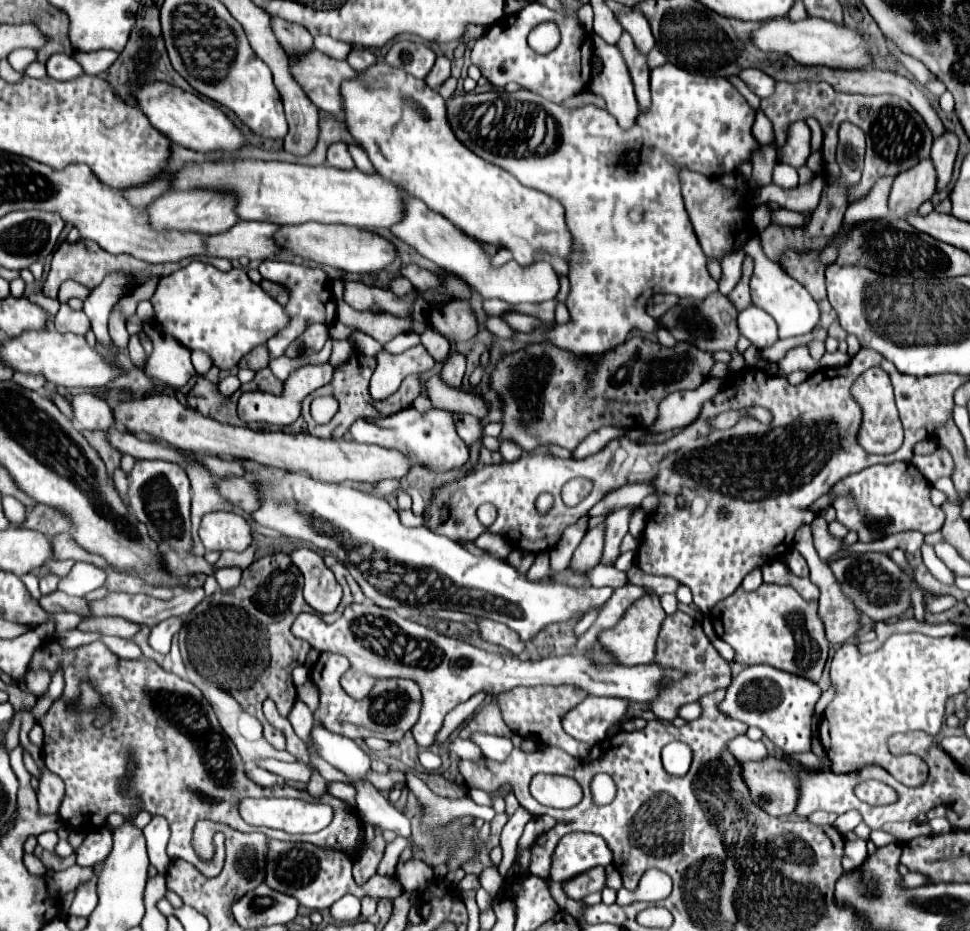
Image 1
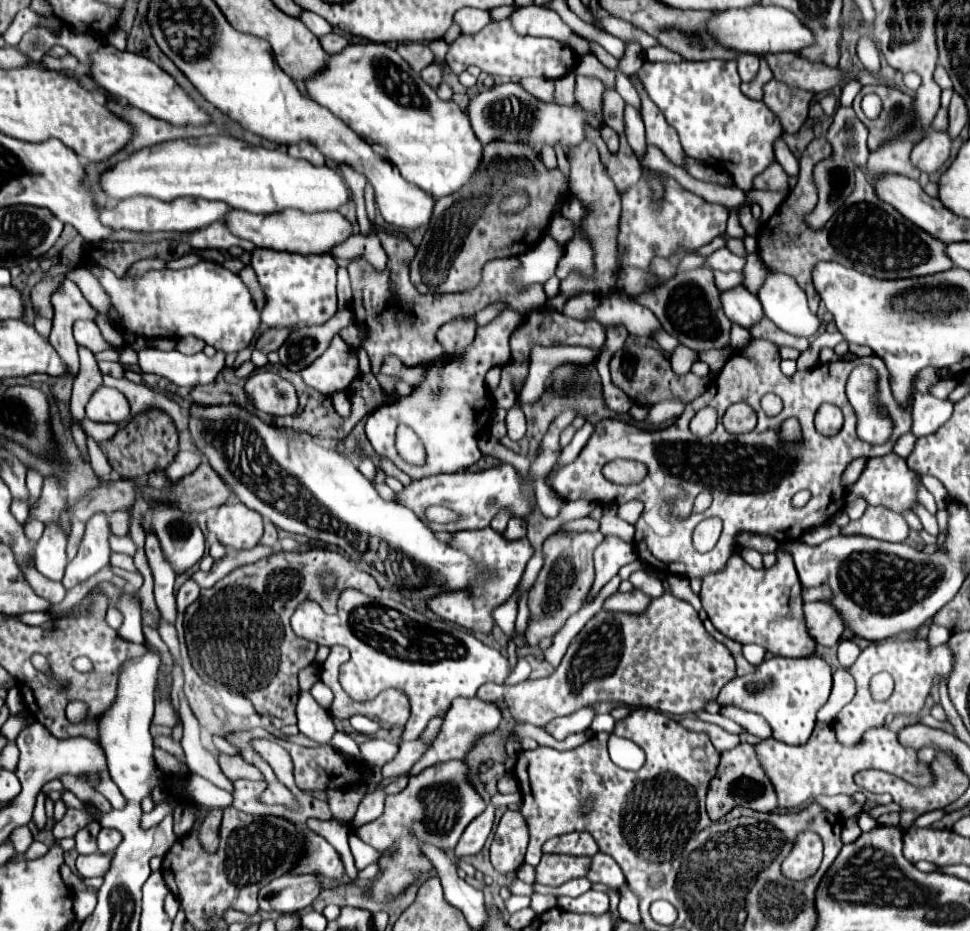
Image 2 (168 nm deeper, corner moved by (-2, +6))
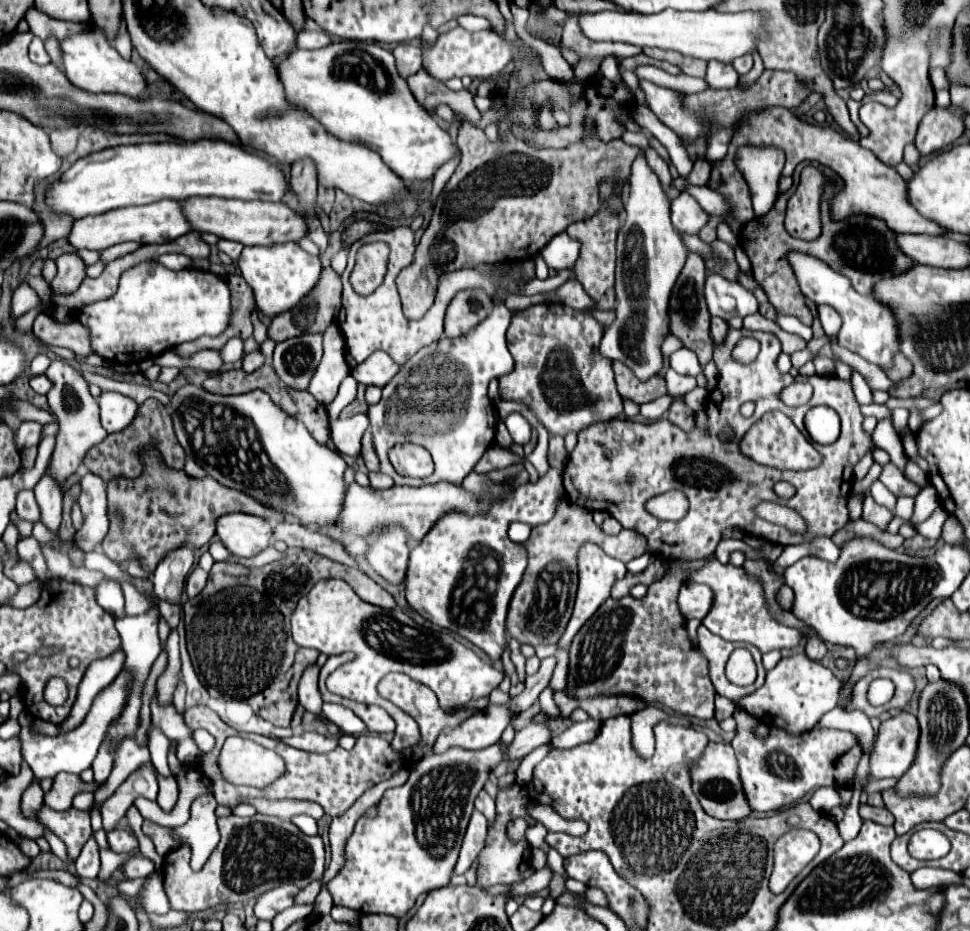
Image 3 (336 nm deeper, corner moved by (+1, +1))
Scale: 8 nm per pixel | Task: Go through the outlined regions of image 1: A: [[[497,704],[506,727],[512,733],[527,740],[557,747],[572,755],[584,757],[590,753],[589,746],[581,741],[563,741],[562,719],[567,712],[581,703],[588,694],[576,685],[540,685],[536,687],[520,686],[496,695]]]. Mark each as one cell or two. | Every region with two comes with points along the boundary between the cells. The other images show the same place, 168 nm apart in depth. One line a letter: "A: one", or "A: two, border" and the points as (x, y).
A: one

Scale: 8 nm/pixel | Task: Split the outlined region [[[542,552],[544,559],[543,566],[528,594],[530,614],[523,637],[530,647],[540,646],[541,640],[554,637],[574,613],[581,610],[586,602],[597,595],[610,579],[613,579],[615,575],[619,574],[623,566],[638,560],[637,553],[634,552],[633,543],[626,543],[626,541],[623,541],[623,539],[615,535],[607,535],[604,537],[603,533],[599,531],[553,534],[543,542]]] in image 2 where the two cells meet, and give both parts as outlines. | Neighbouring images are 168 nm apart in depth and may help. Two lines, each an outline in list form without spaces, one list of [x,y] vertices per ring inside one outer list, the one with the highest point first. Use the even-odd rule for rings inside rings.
[[[601,532],[553,534],[543,542],[543,566],[529,590],[530,611],[524,638],[530,647],[540,646],[541,640],[552,638],[562,629],[569,618],[588,602],[594,572],[594,551],[604,541]]]
[[[607,535],[594,551],[595,579],[588,600],[591,600],[601,588],[613,579],[623,566],[638,560],[634,544],[626,543],[615,535]]]

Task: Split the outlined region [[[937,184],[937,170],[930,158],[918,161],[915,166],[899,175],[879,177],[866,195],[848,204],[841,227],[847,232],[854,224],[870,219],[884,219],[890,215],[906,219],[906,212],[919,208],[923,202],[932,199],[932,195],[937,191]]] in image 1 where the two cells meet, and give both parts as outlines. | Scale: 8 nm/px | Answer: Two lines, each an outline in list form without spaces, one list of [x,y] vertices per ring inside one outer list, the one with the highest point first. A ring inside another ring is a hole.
[[[923,159],[896,175],[888,198],[891,215],[906,219],[906,212],[919,208],[937,191],[938,174],[933,160]]]
[[[896,176],[879,177],[866,195],[848,204],[841,226],[844,232],[865,220],[884,219],[891,215],[888,198],[895,178]]]

